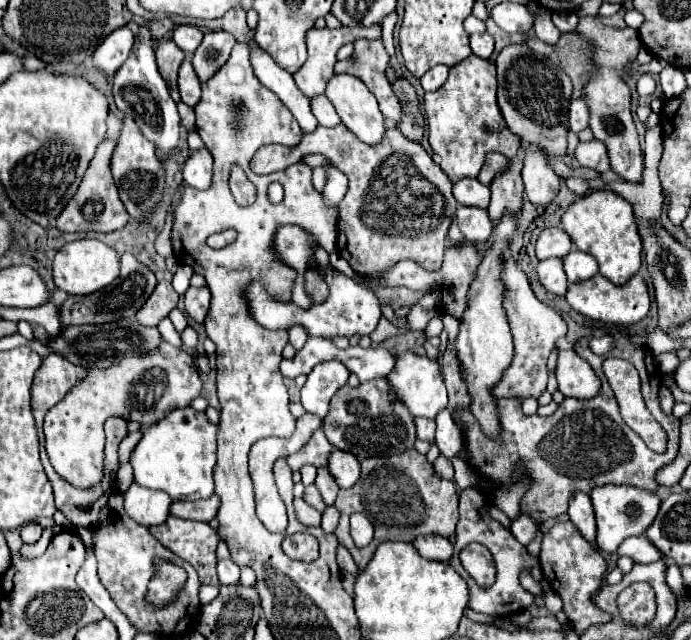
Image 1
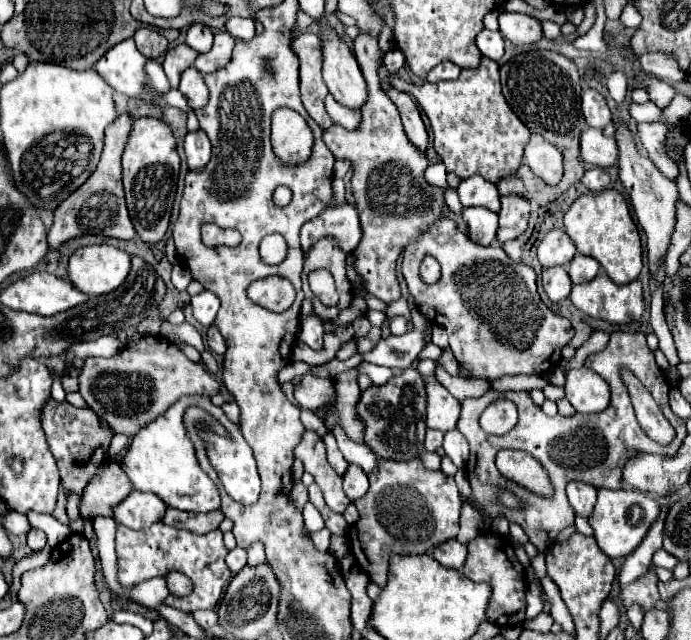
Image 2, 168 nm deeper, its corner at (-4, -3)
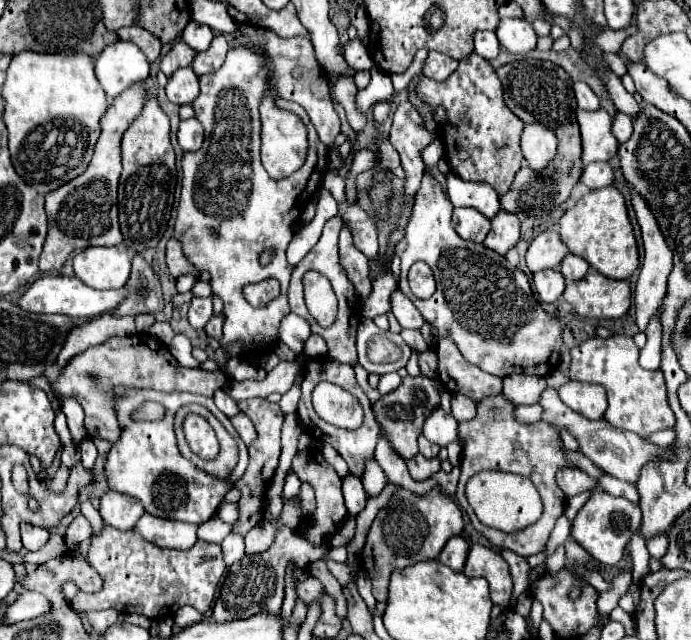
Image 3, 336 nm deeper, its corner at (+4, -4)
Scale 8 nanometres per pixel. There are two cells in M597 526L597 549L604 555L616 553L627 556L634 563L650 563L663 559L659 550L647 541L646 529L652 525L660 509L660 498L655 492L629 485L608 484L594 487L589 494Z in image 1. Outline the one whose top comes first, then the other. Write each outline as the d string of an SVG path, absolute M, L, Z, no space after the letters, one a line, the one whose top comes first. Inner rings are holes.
M608 484L594 487L589 494L597 526L597 549L604 555L616 553L622 541L629 537L645 535L660 509L660 498L655 492L629 485Z
M645 535L629 537L617 549L619 557L627 556L634 563L650 563L663 559L659 550L647 541Z

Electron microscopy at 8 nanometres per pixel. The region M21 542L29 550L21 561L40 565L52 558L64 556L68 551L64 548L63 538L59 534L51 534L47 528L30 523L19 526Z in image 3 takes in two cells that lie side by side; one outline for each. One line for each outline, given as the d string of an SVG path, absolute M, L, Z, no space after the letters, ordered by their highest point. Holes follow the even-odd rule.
M22 523L19 526L21 542L29 552L39 551L49 540L50 532L47 528L38 527L30 523Z
M50 534L49 540L46 541L39 551L28 551L20 560L30 564L40 565L44 562L48 562L48 560L51 560L52 558L64 556L64 554L67 554L68 551L65 550L63 543L61 535Z

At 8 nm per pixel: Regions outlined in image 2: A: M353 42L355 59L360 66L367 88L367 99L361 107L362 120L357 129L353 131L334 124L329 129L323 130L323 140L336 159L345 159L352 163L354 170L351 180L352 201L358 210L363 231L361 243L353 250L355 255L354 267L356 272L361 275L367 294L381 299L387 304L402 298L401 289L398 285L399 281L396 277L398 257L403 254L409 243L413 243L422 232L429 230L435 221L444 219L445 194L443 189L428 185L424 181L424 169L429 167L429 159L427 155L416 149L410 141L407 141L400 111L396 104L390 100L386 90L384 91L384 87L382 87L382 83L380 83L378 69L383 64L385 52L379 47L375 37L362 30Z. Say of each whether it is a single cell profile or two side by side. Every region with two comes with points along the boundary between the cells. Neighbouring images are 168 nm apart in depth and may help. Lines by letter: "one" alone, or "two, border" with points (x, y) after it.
A: one

